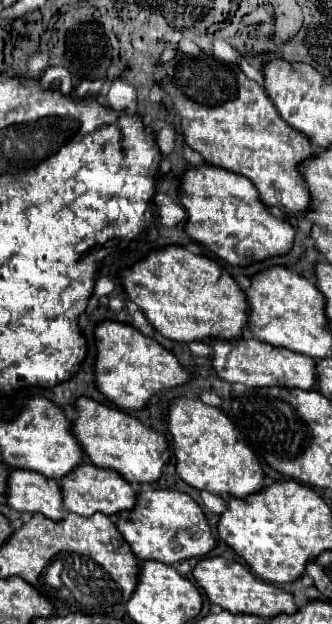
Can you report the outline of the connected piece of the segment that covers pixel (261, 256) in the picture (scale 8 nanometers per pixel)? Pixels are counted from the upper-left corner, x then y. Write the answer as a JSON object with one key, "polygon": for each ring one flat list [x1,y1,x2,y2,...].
{"polygon":[[204,165,188,169,180,183,180,203,188,213,186,233,214,251,230,265,252,265,272,257,288,255,294,245,294,229,288,221,268,213,252,181,232,171]]}

